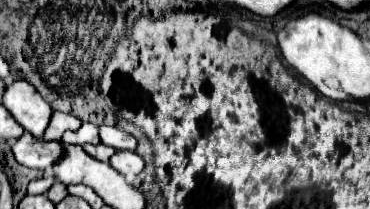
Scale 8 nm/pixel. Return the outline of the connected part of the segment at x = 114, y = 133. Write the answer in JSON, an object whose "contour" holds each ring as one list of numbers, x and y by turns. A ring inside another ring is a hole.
{"contour":[[100,125,100,141,114,149,134,149,136,147,136,139,130,133,124,133,118,127,108,127,108,125]]}

